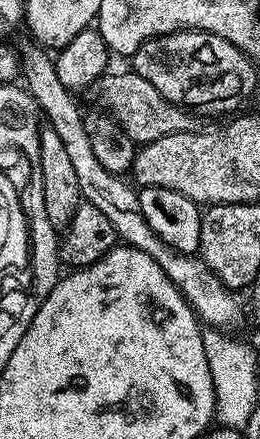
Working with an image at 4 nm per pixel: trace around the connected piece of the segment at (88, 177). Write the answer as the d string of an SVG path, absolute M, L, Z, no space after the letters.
M29 42L20 47L21 54L24 56L20 75L23 80L26 78L25 90L30 92L45 122L58 134L60 142L65 146L68 157L72 160L76 178L80 181L83 200L96 205L96 209L100 209L100 213L104 213L104 217L112 221L112 227L116 229L119 240L125 246L148 253L148 257L152 257L152 261L156 261L156 265L164 269L168 281L176 285L178 292L186 298L194 314L207 328L222 329L225 328L225 323L236 322L238 303L234 300L237 299L235 292L229 291L216 277L216 273L208 269L208 265L202 262L197 254L182 255L164 241L160 241L156 233L152 233L152 225L148 225L140 209L138 191L129 182L126 184L127 180L123 176L108 173L108 169L104 169L104 165L96 161L92 144L88 141L88 133L84 130L83 108L78 108L78 103L74 100L77 98L60 83L51 52L37 42Z

